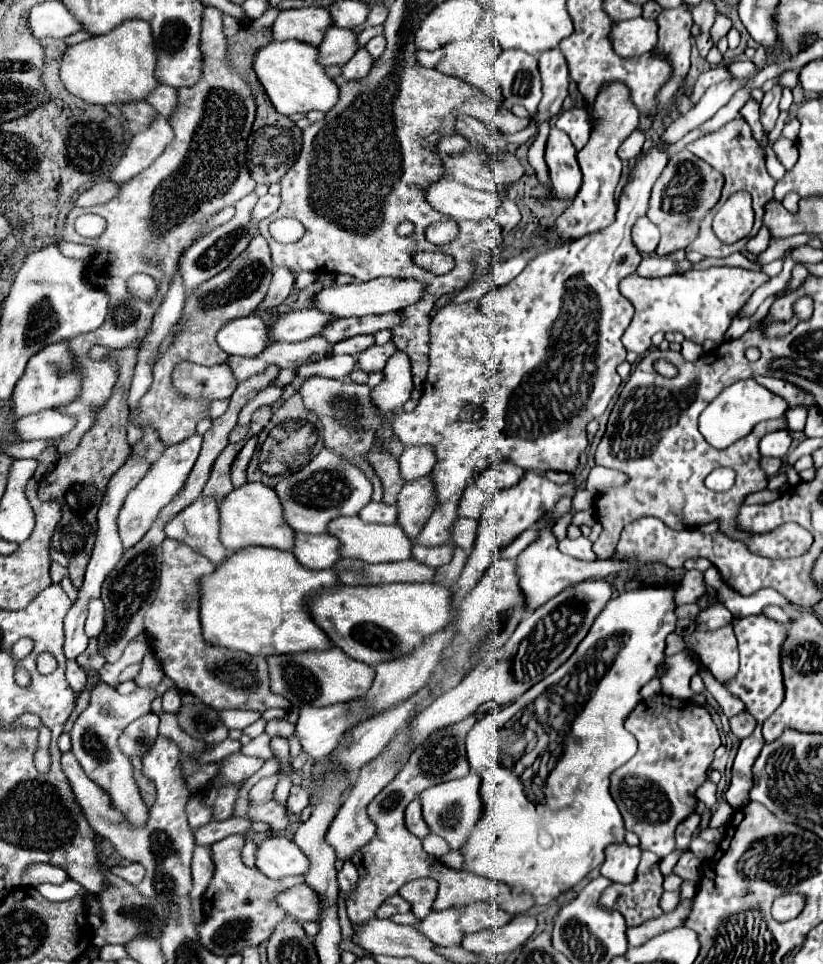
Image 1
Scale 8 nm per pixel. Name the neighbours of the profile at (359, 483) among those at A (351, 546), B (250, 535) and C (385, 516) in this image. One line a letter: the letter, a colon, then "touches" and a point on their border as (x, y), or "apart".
A: touches (339, 516)
B: touches (283, 511)
C: touches (363, 506)

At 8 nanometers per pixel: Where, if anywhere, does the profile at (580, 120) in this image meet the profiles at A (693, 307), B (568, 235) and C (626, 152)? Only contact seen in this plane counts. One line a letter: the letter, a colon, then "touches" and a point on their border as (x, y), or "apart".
A: apart
B: touches (588, 140)
C: apart

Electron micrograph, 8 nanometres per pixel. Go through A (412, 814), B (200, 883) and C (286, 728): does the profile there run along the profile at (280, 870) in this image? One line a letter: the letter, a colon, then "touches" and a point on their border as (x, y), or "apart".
A: apart
B: apart
C: apart

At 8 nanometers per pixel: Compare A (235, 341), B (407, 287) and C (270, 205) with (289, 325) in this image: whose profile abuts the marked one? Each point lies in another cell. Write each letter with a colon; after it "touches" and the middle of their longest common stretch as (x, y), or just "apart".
A: touches (269, 332)
B: touches (326, 312)
C: apart

